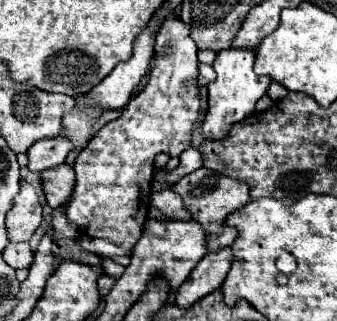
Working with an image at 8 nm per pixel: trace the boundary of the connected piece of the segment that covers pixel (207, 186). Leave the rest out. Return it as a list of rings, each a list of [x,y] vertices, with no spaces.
[[[197,169],[189,175],[185,175],[179,183],[175,183],[171,187],[175,193],[181,195],[183,203],[187,209],[191,209],[193,219],[199,221],[205,229],[207,229],[207,237],[211,237],[211,251],[227,247],[235,241],[235,237],[239,235],[235,227],[227,225],[225,219],[229,213],[241,209],[245,203],[249,203],[249,185],[245,181],[237,181],[233,177],[227,177],[223,173],[213,173],[211,169]]]

